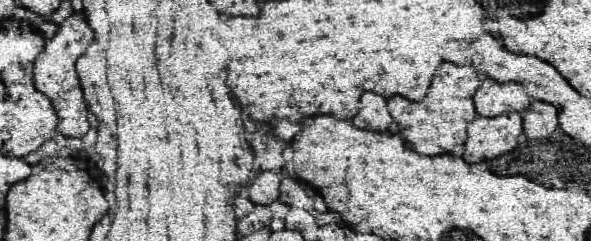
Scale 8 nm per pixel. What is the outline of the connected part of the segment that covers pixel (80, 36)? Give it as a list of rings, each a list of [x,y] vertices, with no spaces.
[[[69,17],[57,35],[47,39],[45,47],[39,51],[35,59],[35,89],[41,91],[43,95],[49,97],[53,103],[53,109],[59,117],[57,131],[63,137],[83,137],[89,131],[89,121],[87,121],[87,107],[85,107],[85,97],[81,91],[81,81],[75,71],[77,59],[83,55],[83,51],[91,45],[93,41],[93,31],[85,17]]]

